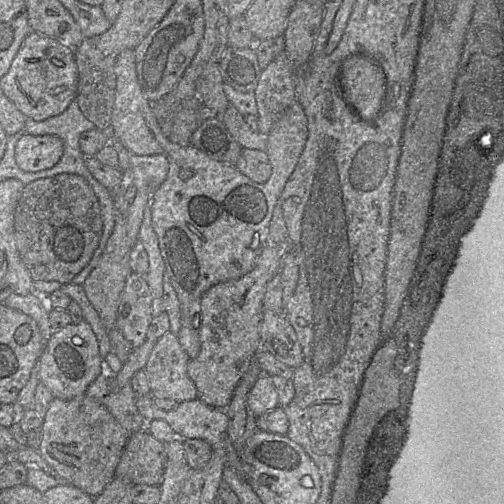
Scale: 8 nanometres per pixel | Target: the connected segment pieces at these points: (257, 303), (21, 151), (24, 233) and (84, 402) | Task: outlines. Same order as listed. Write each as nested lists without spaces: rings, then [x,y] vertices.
[[[266,245],[249,273],[239,279],[218,283],[209,288],[201,298],[200,304],[200,352],[187,366],[187,373],[197,388],[197,399],[205,404],[225,410],[231,402],[233,393],[242,376],[249,369],[254,354],[260,348],[260,324],[263,314],[263,298],[267,283],[277,274],[282,265],[283,250],[277,246]]]
[[[23,132],[15,146],[15,161],[25,172],[52,168],[63,155],[63,142],[53,135],[31,135]]]
[[[60,173],[54,177],[35,180],[24,186],[21,197],[15,209],[15,241],[20,258],[28,269],[33,281],[57,281],[64,284],[72,283],[73,278],[90,262],[98,247],[102,235],[103,220],[99,201],[86,179],[76,174]]]
[[[86,394],[79,396],[77,398],[74,398],[72,400],[62,400],[62,399],[54,398],[51,401],[49,408],[43,418],[42,439],[37,451],[47,461],[47,463],[56,471],[56,475],[59,479],[63,480],[67,484],[71,484],[81,489],[83,492],[87,493],[92,497],[96,497],[115,478],[116,467],[119,463],[122,452],[124,450],[124,447],[130,435],[131,434],[117,422],[114,416],[109,412],[109,410],[103,404],[89,397]]]

